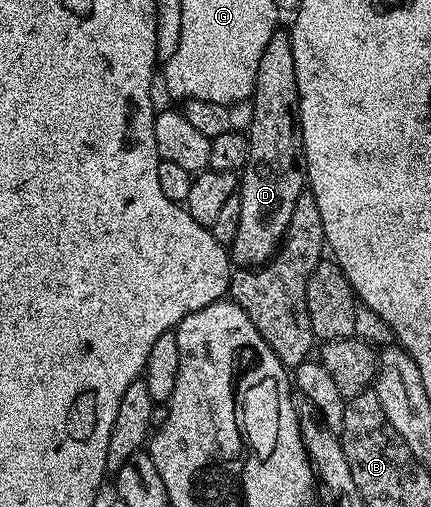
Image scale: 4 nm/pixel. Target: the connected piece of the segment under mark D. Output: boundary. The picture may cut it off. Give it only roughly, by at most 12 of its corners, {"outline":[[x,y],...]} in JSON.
{"outline":[[290,31],[257,62],[241,222],[229,256],[263,266],[305,191]]}

